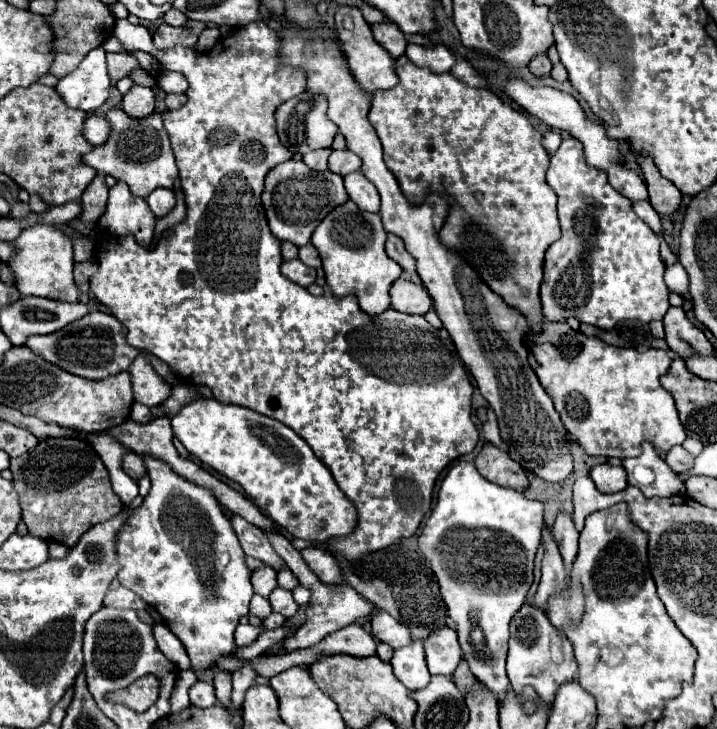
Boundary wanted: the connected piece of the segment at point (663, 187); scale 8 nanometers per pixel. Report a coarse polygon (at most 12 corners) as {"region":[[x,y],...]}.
{"region":[[636,154],[650,204],[660,214],[676,212],[682,192],[662,178],[650,156]]}

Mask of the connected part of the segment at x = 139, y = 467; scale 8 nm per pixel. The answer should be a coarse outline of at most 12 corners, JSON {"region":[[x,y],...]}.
{"region":[[132,452],[122,456],[122,470],[138,480],[144,462]]}

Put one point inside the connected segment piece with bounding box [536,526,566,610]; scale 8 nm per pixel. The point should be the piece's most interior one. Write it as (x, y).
(553, 572)

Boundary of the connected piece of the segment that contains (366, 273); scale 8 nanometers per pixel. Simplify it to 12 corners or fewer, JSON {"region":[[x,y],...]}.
{"region":[[352,200],[312,234],[334,296],[390,308],[402,268],[380,216]]}

